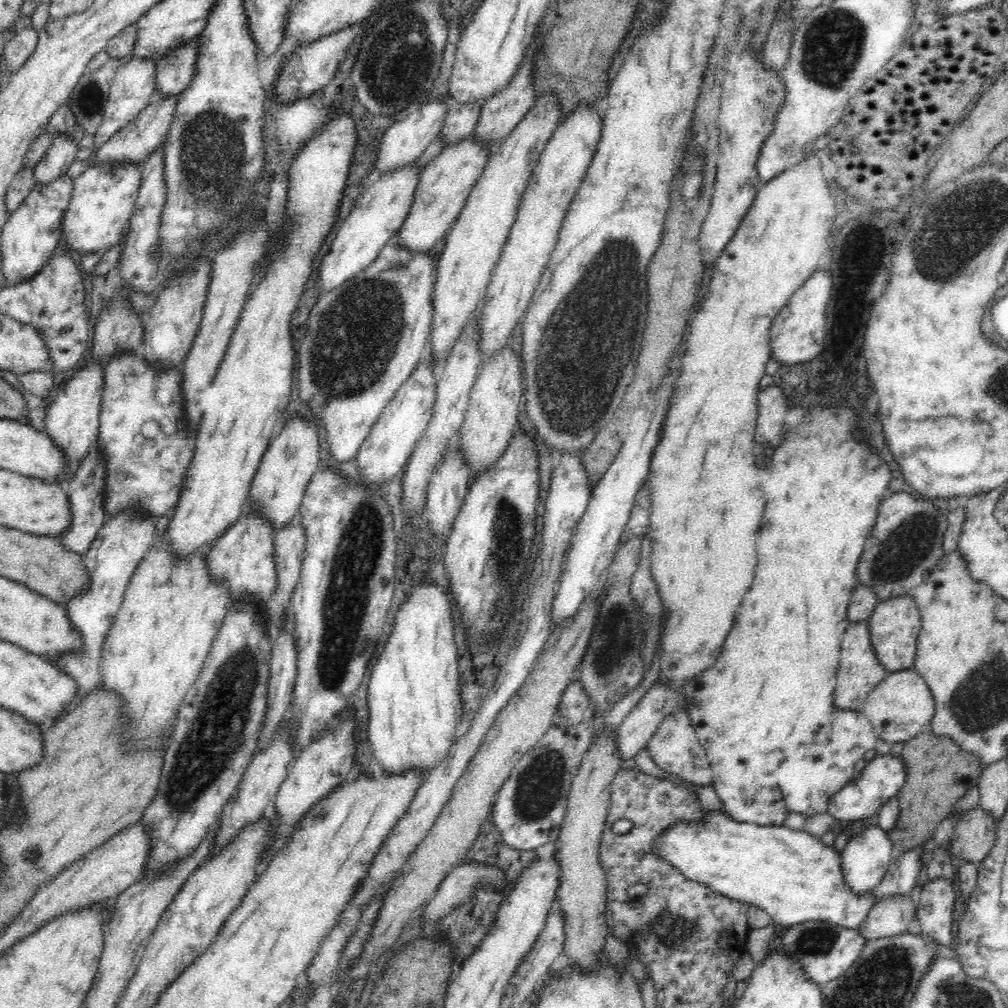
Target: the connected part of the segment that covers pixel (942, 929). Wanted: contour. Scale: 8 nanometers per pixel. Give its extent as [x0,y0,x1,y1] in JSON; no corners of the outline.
[916,878,955,948]

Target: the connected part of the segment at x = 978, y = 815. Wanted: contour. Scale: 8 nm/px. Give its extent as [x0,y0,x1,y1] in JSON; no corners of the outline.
[948,806,997,865]

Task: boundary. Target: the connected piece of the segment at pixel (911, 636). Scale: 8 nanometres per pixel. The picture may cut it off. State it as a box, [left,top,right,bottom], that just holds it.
[866,594,921,673]

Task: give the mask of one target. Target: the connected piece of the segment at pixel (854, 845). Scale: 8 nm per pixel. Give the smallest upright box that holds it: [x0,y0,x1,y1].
[840,825,894,895]

